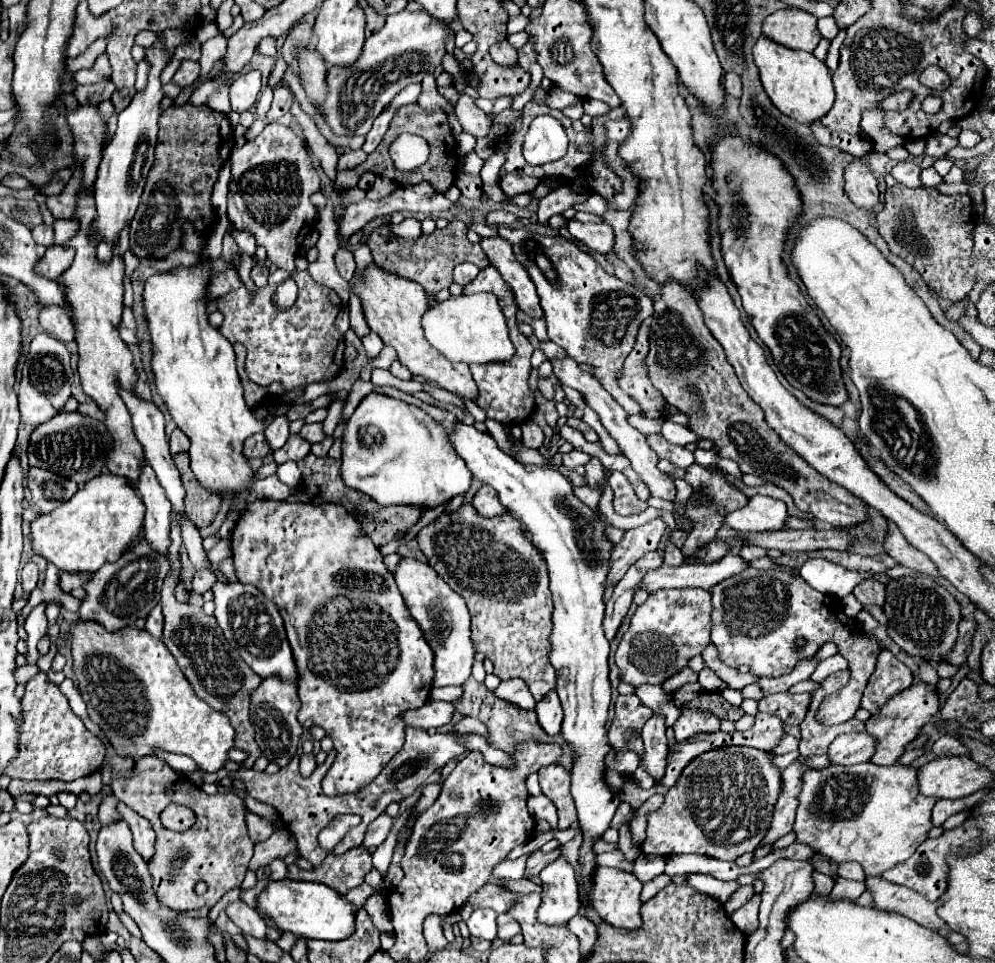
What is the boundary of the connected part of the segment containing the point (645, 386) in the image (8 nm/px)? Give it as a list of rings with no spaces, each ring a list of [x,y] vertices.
[[[643,323],[637,335],[637,343],[633,347],[633,351],[629,353],[629,357],[625,359],[623,365],[623,377],[619,379],[619,385],[625,393],[629,393],[633,399],[639,401],[641,405],[641,415],[645,417],[663,417],[661,409],[665,405],[665,399],[661,397],[661,393],[651,385],[647,371],[643,367],[643,357],[649,351],[649,329]]]

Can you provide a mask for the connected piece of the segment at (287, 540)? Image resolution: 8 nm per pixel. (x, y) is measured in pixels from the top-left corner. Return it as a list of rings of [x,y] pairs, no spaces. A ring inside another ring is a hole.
[[[257,499],[237,519],[237,525],[231,533],[231,551],[233,551],[233,563],[235,563],[237,579],[241,583],[255,585],[265,597],[269,597],[269,601],[273,601],[277,605],[279,613],[285,619],[287,637],[291,641],[295,663],[297,663],[297,669],[301,673],[299,683],[297,683],[299,699],[301,699],[299,723],[305,729],[309,729],[311,725],[323,727],[327,731],[327,735],[333,739],[333,745],[337,749],[337,757],[335,757],[329,773],[323,779],[323,793],[333,797],[333,795],[345,795],[345,793],[361,791],[361,785],[369,785],[369,781],[373,781],[381,773],[381,769],[389,763],[389,759],[393,759],[393,755],[403,747],[403,743],[405,743],[405,731],[403,731],[405,723],[397,717],[405,709],[417,709],[417,707],[425,705],[425,701],[429,699],[431,681],[433,681],[433,653],[431,653],[427,641],[423,639],[421,629],[413,621],[413,617],[411,617],[411,613],[409,613],[409,609],[407,609],[407,605],[401,597],[401,591],[395,585],[395,579],[393,579],[391,571],[385,567],[379,549],[373,545],[373,541],[369,541],[369,535],[363,531],[363,525],[353,515],[349,515],[345,507],[341,507],[337,503],[317,507],[317,505],[311,505],[311,503],[287,503],[287,501]],[[319,611],[321,611],[321,625],[311,625]]]

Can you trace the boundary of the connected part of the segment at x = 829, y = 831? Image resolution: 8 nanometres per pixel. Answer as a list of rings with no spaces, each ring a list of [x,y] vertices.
[[[871,761],[851,767],[831,765],[829,769],[811,769],[805,773],[793,829],[797,833],[797,841],[807,843],[813,851],[823,853],[837,863],[859,861],[865,875],[881,875],[897,863],[907,861],[927,839],[927,831],[931,829],[931,809],[935,803],[935,797],[925,797],[917,791],[917,767],[913,765],[879,767]]]

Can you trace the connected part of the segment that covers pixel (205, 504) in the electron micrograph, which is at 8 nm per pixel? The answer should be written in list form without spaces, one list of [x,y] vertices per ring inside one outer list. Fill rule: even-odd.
[[[177,453],[173,455],[173,461],[181,473],[183,487],[187,491],[185,497],[185,513],[187,517],[197,525],[197,527],[207,527],[215,513],[219,511],[221,505],[221,495],[219,493],[209,493],[195,477],[193,471],[189,469],[189,455],[187,453]]]

